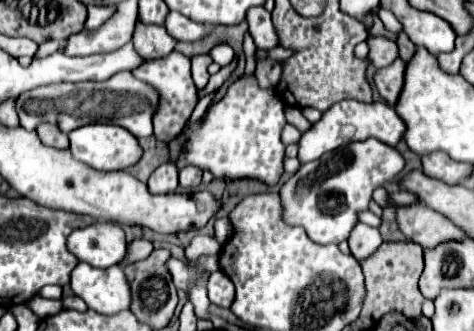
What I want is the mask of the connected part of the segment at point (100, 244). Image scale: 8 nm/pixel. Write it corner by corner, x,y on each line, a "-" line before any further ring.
98,222
74,230
68,236
68,250
76,254
80,262
96,268
108,268
124,260
126,238
118,224

